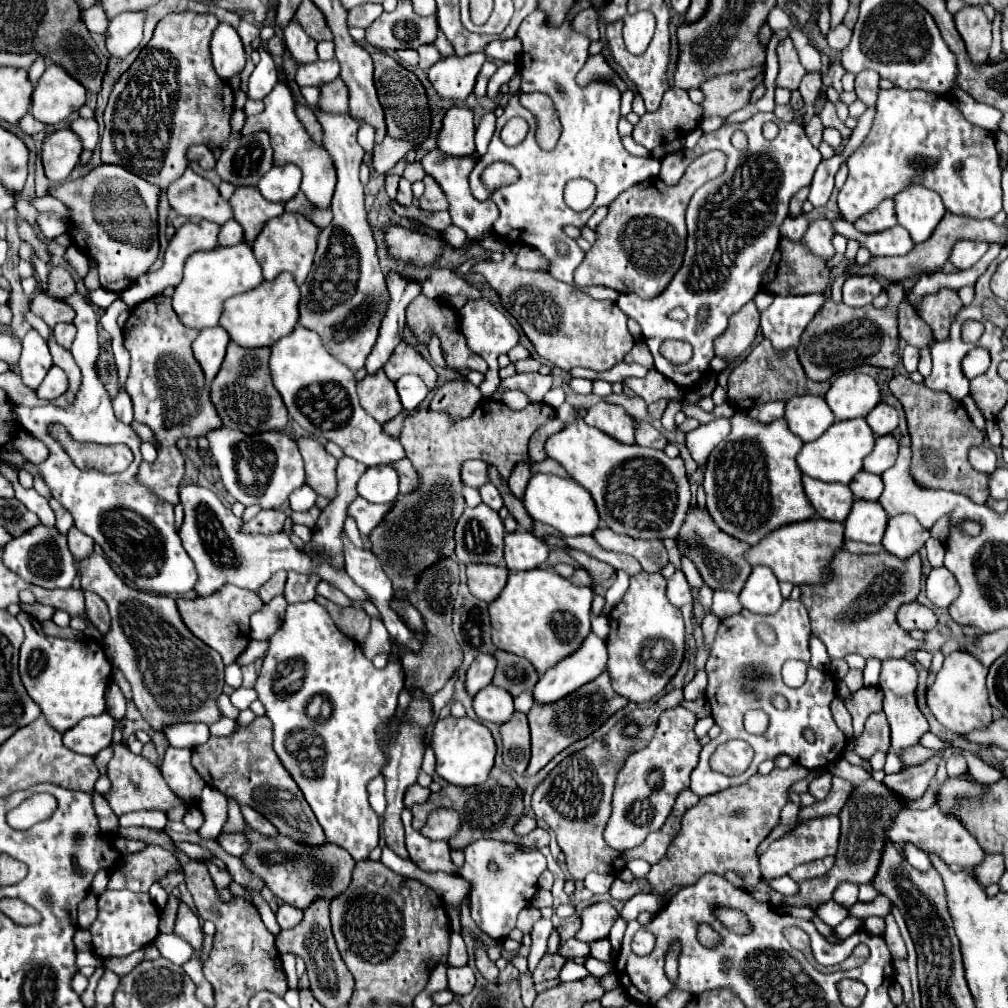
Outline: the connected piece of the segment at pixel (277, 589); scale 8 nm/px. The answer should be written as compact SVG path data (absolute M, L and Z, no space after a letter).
M284 571L272 575L272 577L258 589L258 597L260 597L264 603L268 603L272 597L276 597L276 595L282 593L284 581L286 581L286 573L284 573Z

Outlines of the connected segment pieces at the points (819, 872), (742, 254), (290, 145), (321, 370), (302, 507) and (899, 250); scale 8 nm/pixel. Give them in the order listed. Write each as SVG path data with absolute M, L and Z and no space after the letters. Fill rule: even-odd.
M824 857L824 859L818 859L818 861L810 861L808 865L796 867L796 869L790 873L790 877L792 877L794 881L804 881L804 879L822 877L822 875L826 875L826 873L830 871L832 863L834 863L834 857Z
M756 113L744 123L726 125L712 133L704 133L694 149L680 149L666 155L662 159L660 179L668 185L676 185L686 167L696 157L712 149L724 151L728 165L722 177L702 185L690 199L686 211L688 247L684 265L670 281L668 289L660 293L660 297L640 299L636 295L620 295L616 301L618 307L642 327L642 335L654 360L654 369L686 389L696 387L702 375L708 373L710 359L714 357L712 341L724 333L728 317L752 301L752 297L762 289L762 279L768 273L772 255L780 243L778 229L788 217L788 201L800 187L812 183L814 171L822 161L820 151L806 139L802 125L794 121L784 123L774 113ZM766 121L774 121L780 127L780 133L774 141L768 141L762 135L762 123ZM736 129L742 129L748 135L746 151L736 151L730 143L730 137ZM700 305L710 309L706 329L698 327L696 323L696 309L700 309ZM676 307L682 307L688 313L684 321L666 319L666 315ZM666 339L688 341L693 348L692 359L688 363L676 365L662 357L660 345Z
M278 83L274 87L274 91L264 97L264 105L266 105L266 109L260 115L246 117L246 123L240 131L240 135L250 135L250 133L258 133L258 131L268 133L272 149L274 149L274 165L294 163L296 167L300 167L300 171L302 171L300 191L306 195L306 199L312 203L312 207L328 209L330 201L332 201L334 185L336 185L336 171L332 169L332 159L330 159L328 151L324 151L322 147L312 143L308 133L304 131L302 123L298 121L290 89L284 87L282 83Z
M296 325L290 335L276 341L270 353L270 377L276 391L288 409L288 415L314 437L334 441L344 455L366 465L389 465L404 457L398 439L384 435L382 425L372 419L358 403L356 379L350 369L344 369L320 343L314 331Z
M308 485L296 489L296 493L292 493L290 497L292 511L308 511L310 507L314 507L314 503L316 503L316 493Z
M836 221L834 223L838 233L848 237L848 239L854 239L858 241L862 247L866 247L874 257L892 257L892 255L906 255L910 249L914 249L914 241L910 237L910 233L896 225L896 227L890 227L886 231L880 231L880 233L860 233L854 229L854 225L846 223L846 221Z

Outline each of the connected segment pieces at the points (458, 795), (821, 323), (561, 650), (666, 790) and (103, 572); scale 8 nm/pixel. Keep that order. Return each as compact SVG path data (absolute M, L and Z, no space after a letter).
M496 767L490 771L488 781L482 783L482 785L468 787L468 789L446 785L440 793L432 793L430 799L424 805L418 805L412 811L412 815L414 815L412 825L414 825L416 831L420 831L426 825L428 815L434 809L454 809L460 815L460 829L450 839L452 849L464 849L466 845L470 845L472 841L482 839L482 837L484 839L498 839L498 841L516 841L516 843L524 843L526 847L536 847L534 845L534 835L518 837L518 835L512 833L512 825L522 815L522 791L508 773L504 773L504 771L496 769Z
M896 281L889 283L886 292L890 297L890 305L884 309L876 309L872 305L856 309L832 299L822 305L812 323L804 329L800 345L796 349L798 359L812 381L828 381L834 373L842 373L858 365L892 369L898 363L898 329L894 325L894 315L896 305L904 299L904 287L900 281Z
M552 569L510 573L500 597L490 603L492 643L508 653L528 659L538 675L570 657L590 633L592 587L572 585Z
M666 709L658 719L656 733L648 747L632 753L632 757L628 757L624 767L618 771L612 815L604 831L604 839L612 849L624 853L642 845L648 833L658 831L664 825L676 797L690 787L690 773L698 765L698 753L702 749L698 737L692 731L694 723L696 715L688 709Z
M98 553L80 563L80 573L82 589L100 595L110 609L112 625L104 637L106 655L128 679L132 701L144 719L156 731L162 731L164 725L182 721L212 725L220 717L216 697L224 687L224 663L214 649L184 625L176 601L166 595L130 589Z

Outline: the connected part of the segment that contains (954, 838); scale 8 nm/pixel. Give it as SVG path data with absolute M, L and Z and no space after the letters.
M930 807L924 813L904 809L896 817L892 817L892 821L890 821L890 825L888 825L888 829L884 833L892 843L902 845L902 843L910 841L910 843L918 845L922 851L938 853L946 863L960 863L960 865L966 867L968 873L972 873L974 865L978 865L984 859L984 851L976 843L976 839L956 819L944 817L936 807Z

